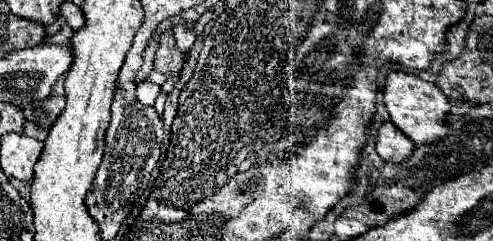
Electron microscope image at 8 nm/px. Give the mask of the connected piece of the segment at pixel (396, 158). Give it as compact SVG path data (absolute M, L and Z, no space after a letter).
M385 121L379 127L375 137L375 149L385 161L401 163L403 159L407 159L407 155L411 155L413 147L413 141L407 139L391 121Z

